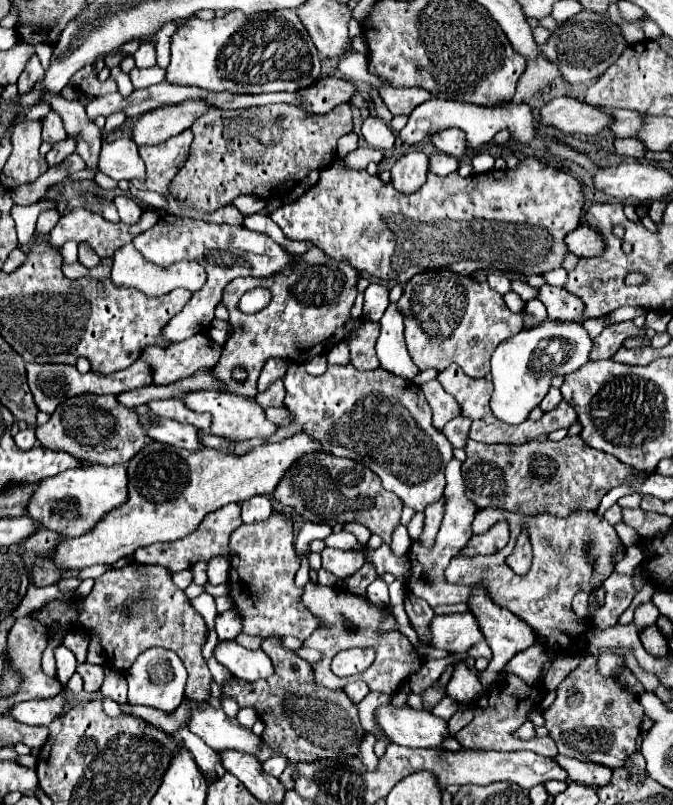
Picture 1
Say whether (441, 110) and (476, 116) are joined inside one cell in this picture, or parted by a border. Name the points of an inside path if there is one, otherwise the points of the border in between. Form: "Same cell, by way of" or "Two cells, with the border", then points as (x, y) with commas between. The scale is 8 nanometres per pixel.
Same cell, by way of (458, 117)

